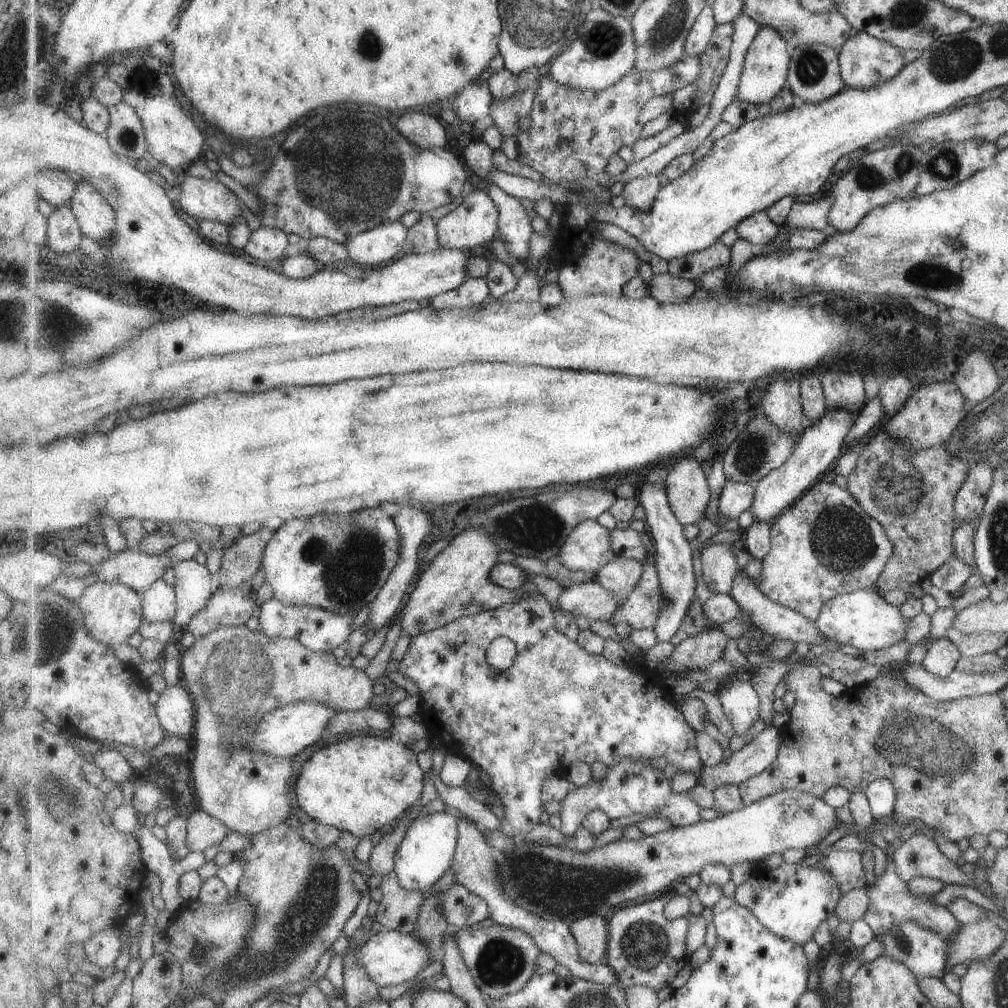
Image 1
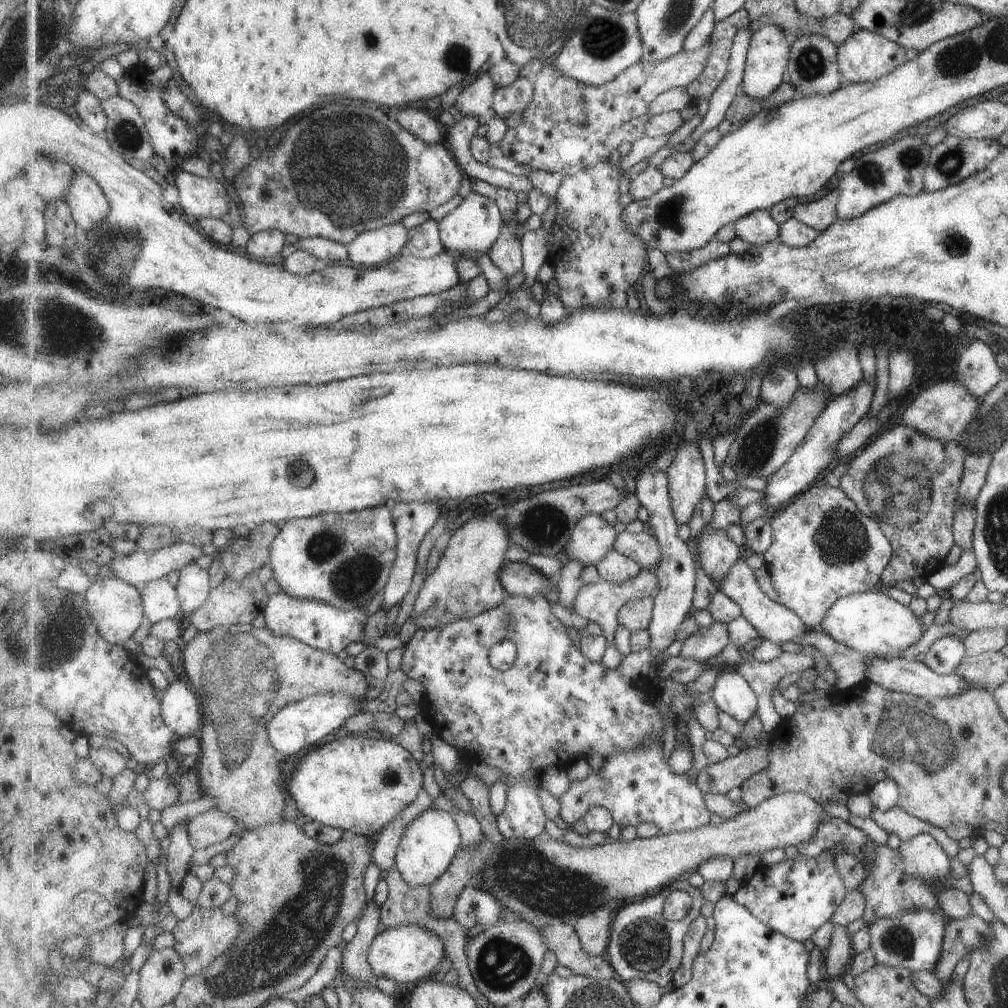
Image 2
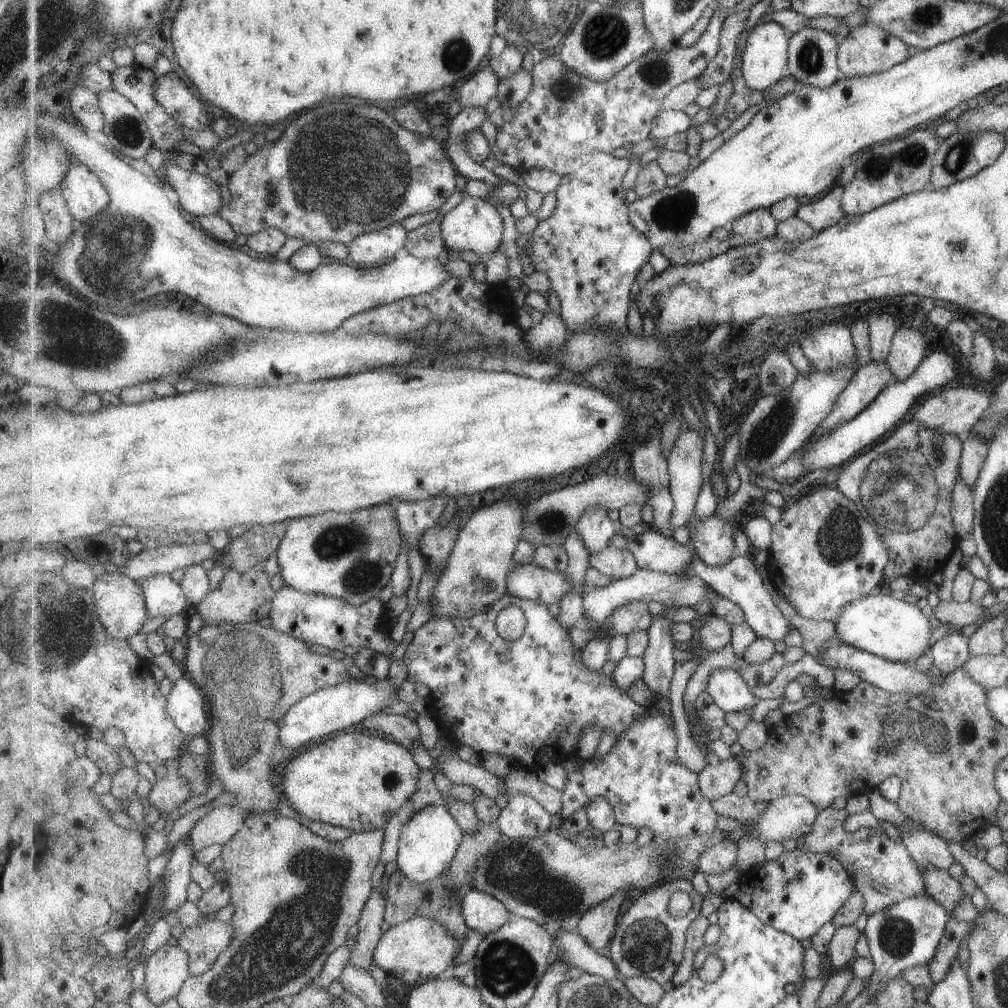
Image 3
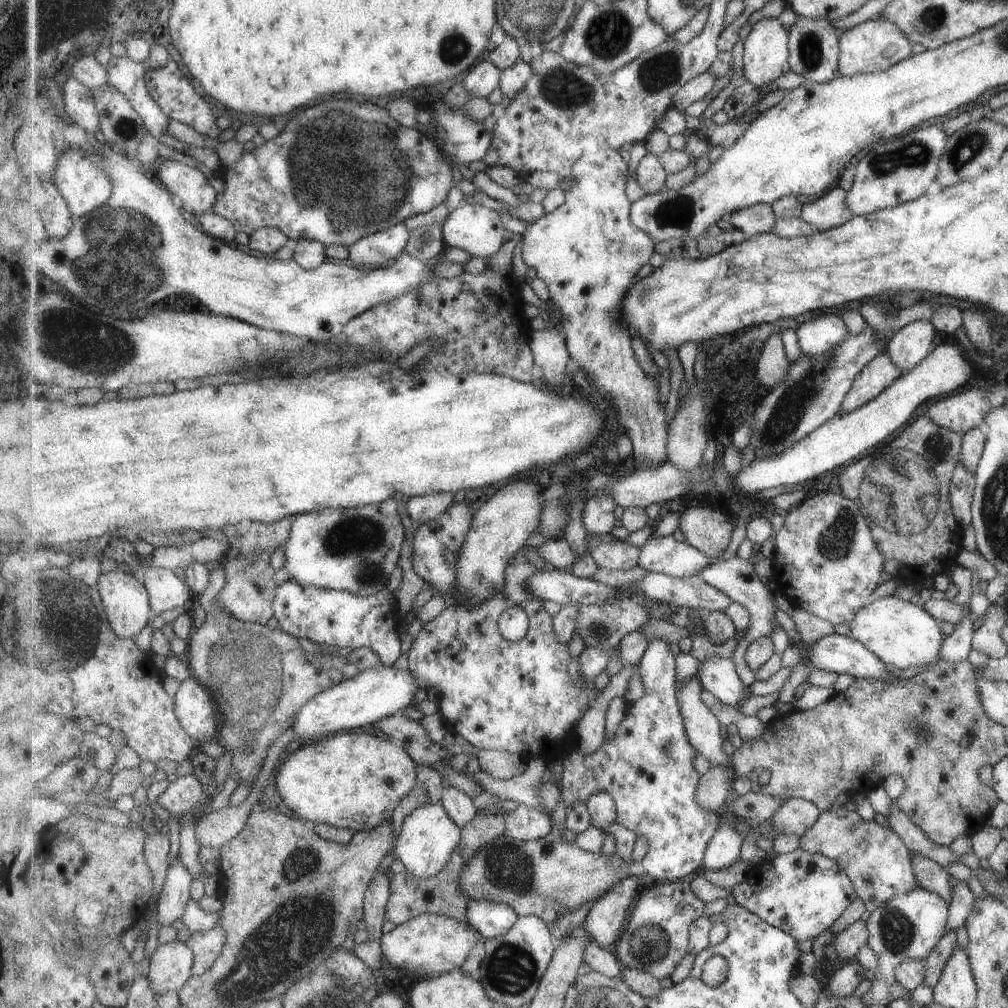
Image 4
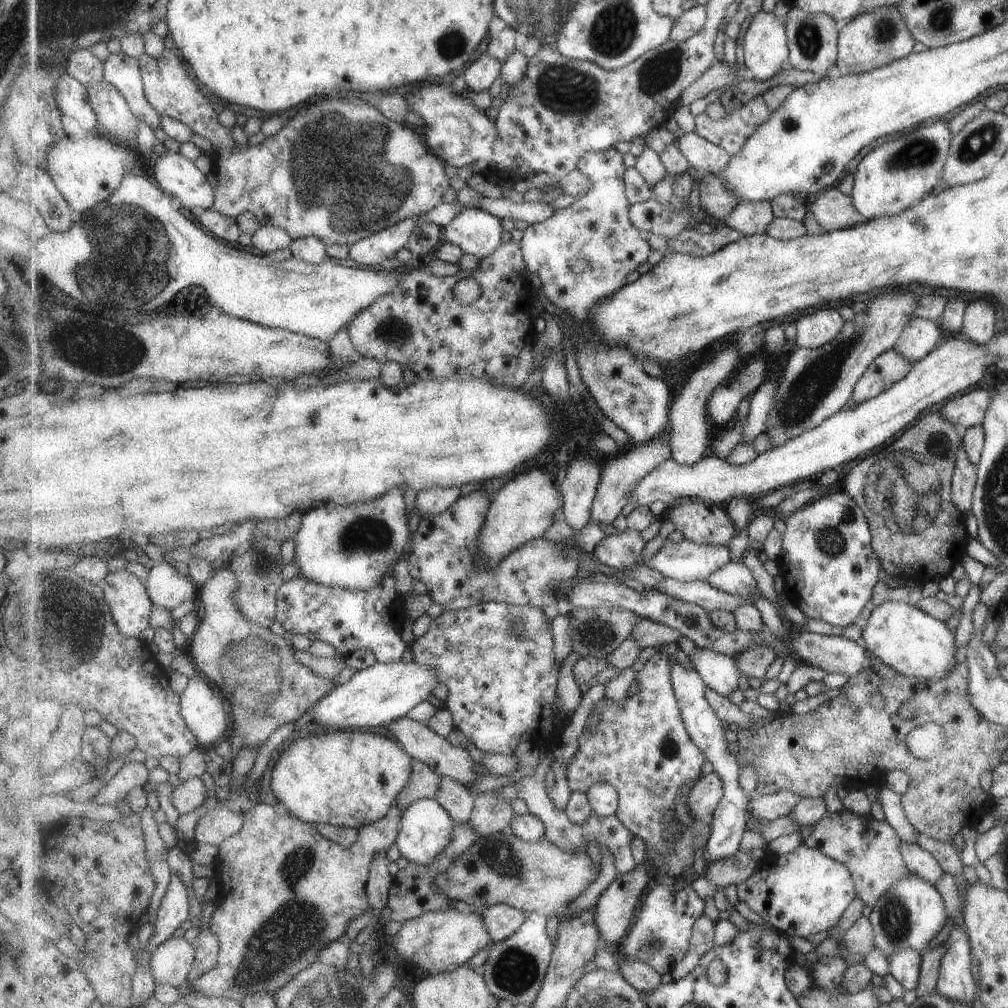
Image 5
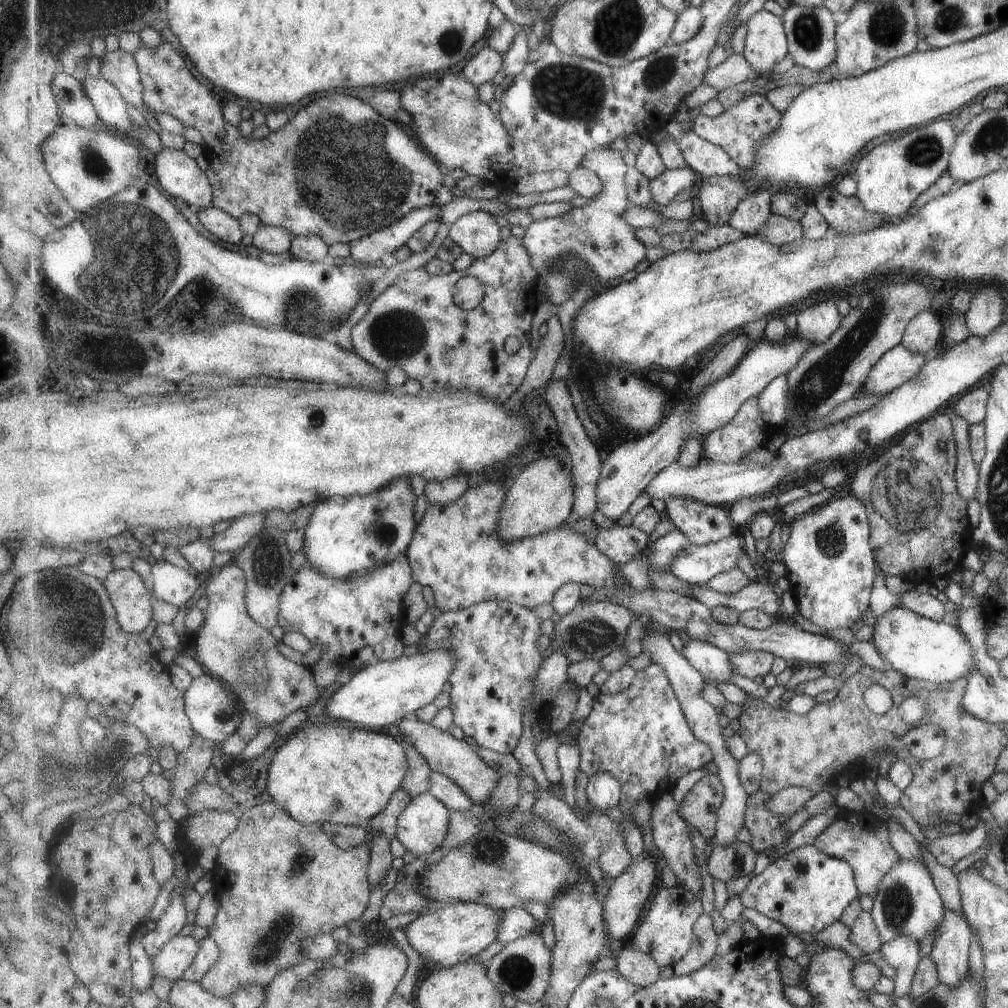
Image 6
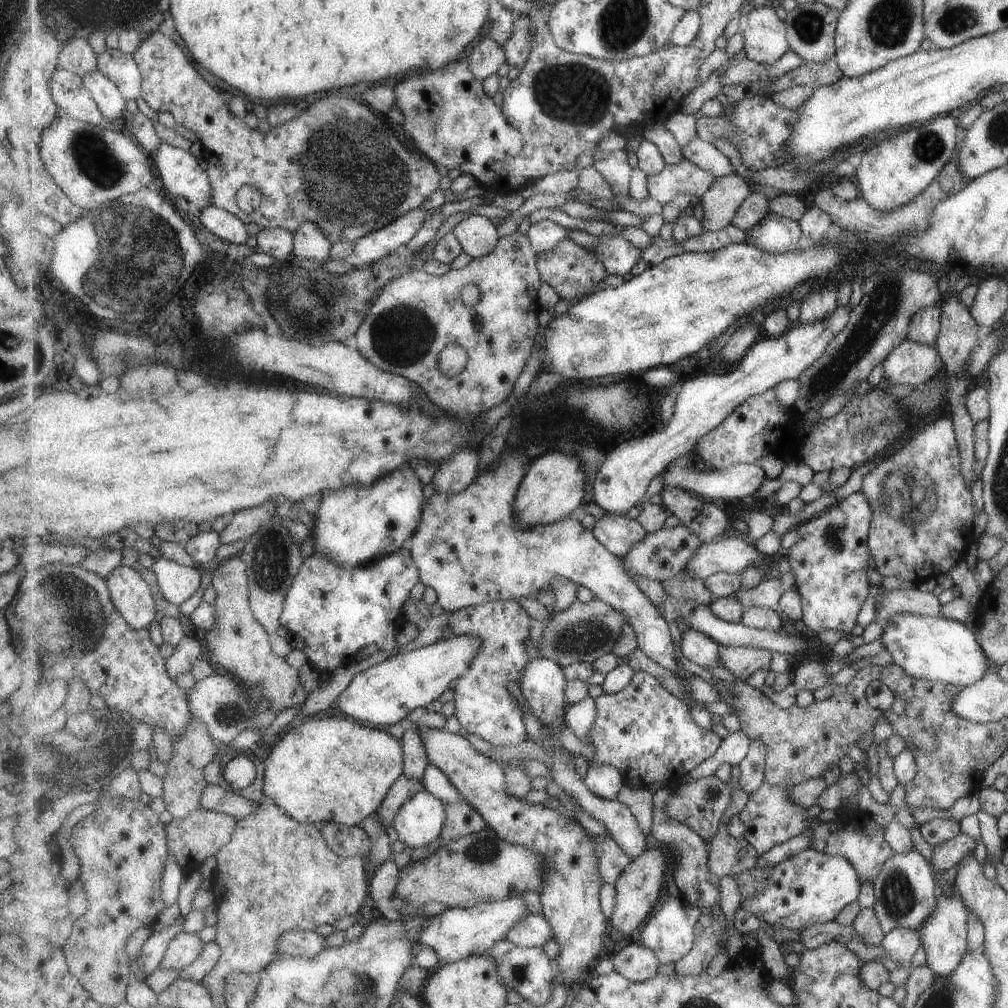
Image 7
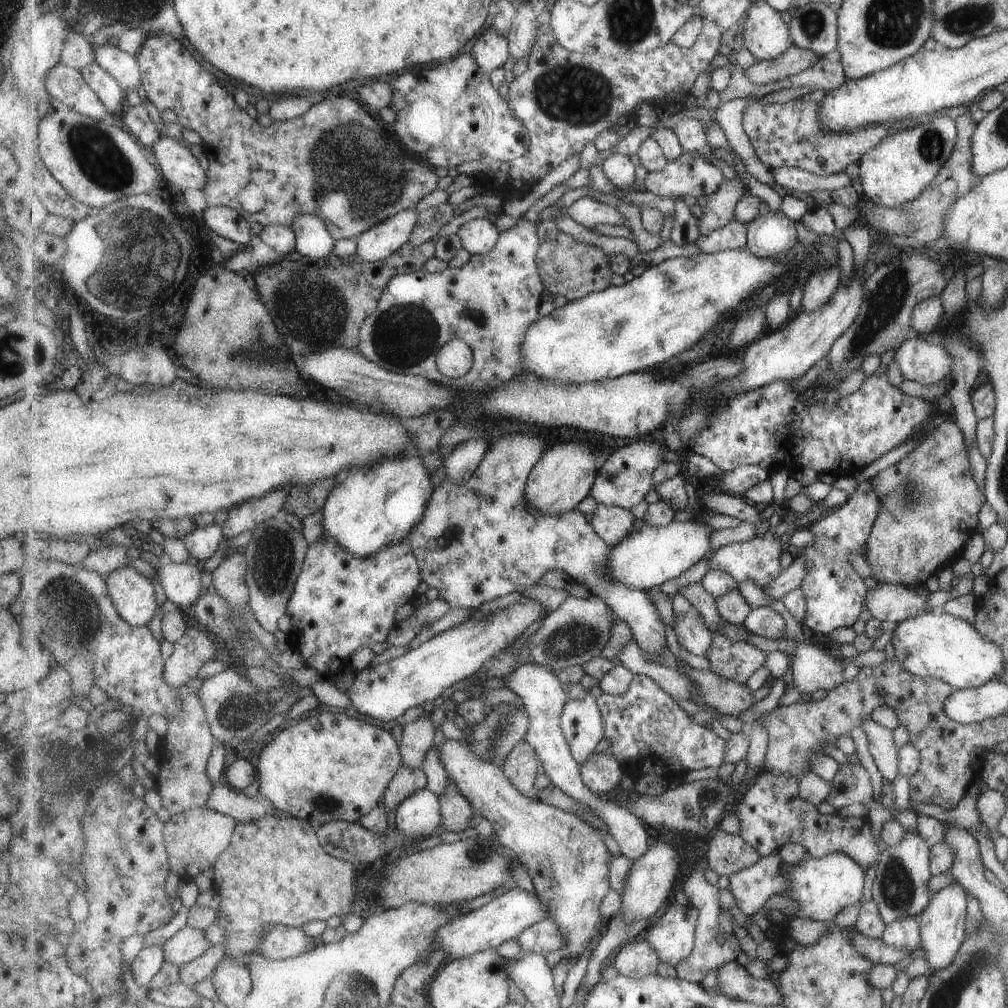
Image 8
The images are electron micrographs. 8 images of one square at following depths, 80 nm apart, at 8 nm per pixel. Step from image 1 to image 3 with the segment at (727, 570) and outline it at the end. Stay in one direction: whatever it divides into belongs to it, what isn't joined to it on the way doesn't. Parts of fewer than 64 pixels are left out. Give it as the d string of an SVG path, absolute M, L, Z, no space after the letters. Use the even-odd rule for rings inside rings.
M719 516L692 518L688 524L695 552L710 566L722 566L737 556L733 540L736 533L733 522L725 522Z

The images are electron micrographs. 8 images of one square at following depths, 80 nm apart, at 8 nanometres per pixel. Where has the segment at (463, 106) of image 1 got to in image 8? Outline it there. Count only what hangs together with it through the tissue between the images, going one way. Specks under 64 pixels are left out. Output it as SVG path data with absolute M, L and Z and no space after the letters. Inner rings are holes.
M492 26L475 43L473 50L475 62L485 74L491 74L501 68L509 58L509 39L501 36Z

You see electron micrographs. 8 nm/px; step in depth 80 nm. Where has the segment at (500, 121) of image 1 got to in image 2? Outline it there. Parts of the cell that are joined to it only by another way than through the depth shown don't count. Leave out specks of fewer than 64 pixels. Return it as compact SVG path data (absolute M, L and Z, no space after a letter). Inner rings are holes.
M519 77L513 84L506 87L499 87L494 94L492 108L494 113L501 118L507 118L507 114L517 112L522 114L533 102L535 92L534 80L532 77Z

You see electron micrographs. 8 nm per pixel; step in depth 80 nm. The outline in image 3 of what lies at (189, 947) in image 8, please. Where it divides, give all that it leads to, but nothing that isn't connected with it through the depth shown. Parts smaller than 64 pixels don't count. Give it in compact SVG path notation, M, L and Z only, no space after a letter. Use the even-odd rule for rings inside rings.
M178 944L164 945L157 949L149 958L146 971L146 982L143 986L152 1003L161 1005L169 998L177 998L183 984L190 978L190 955Z

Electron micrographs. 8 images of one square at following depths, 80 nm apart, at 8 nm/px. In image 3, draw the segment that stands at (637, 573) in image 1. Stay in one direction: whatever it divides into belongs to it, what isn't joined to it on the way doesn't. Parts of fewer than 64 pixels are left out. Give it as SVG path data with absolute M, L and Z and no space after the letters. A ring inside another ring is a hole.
M611 545L603 551L593 553L590 565L616 580L630 578L640 570L636 557L628 549L618 550Z

